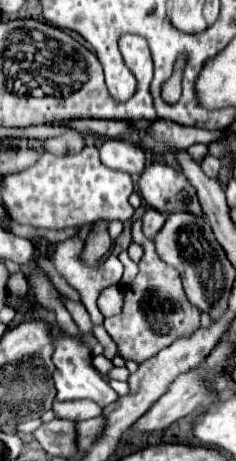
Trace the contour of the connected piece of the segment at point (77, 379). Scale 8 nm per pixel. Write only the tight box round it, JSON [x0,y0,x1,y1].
[52,335,118,407]

